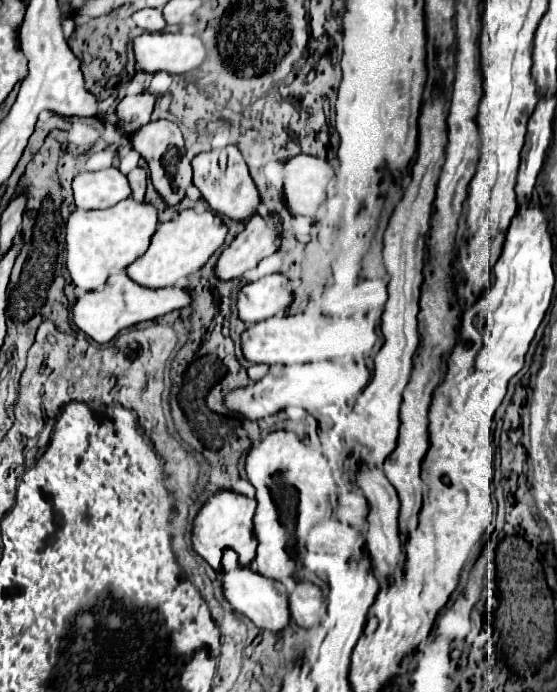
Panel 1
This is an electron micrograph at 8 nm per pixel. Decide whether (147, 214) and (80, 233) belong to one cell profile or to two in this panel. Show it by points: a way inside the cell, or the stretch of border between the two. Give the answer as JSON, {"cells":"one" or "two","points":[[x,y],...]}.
{"cells":"one","points":[[81,230]]}

